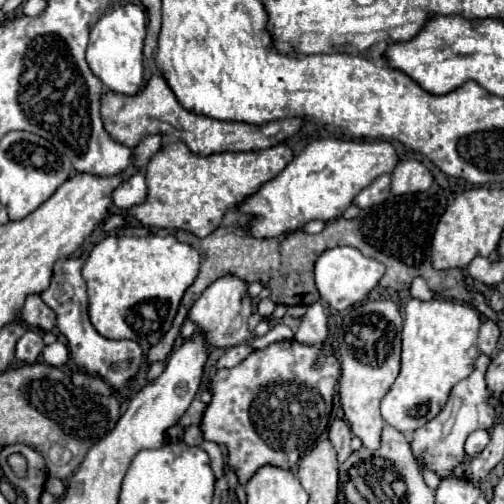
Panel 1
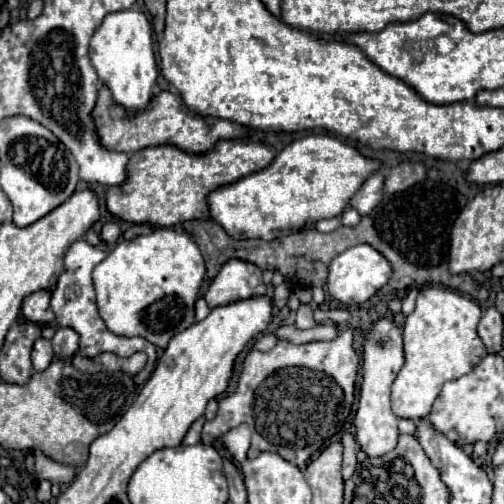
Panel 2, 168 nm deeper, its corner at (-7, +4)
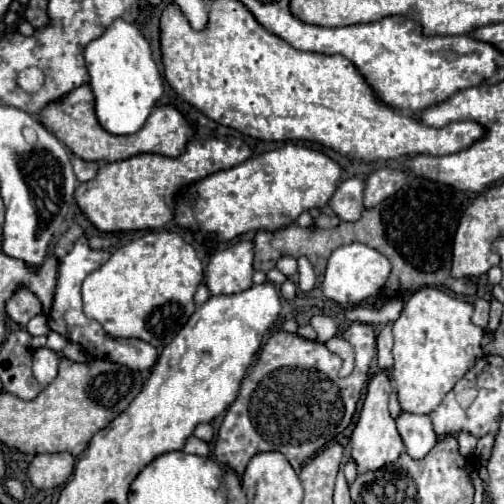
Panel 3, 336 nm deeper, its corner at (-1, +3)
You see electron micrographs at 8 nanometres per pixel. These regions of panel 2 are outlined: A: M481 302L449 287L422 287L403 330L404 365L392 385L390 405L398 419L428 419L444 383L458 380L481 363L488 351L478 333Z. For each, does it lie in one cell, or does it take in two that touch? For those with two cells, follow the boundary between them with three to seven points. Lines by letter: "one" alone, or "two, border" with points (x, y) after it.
A: one

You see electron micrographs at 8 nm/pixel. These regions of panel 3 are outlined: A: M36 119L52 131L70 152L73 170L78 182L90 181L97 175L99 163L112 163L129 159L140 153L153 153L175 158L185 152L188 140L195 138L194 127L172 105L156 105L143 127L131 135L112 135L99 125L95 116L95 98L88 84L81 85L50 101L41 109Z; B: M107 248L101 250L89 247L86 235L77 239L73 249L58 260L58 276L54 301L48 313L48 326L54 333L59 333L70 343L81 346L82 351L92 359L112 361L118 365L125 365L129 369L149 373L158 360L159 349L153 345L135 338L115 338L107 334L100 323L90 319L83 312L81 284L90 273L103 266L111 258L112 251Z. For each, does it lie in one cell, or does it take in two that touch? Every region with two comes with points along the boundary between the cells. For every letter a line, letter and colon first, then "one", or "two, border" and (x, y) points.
A: two, border (70, 154), (73, 153), (84, 160), (98, 163)
B: one

